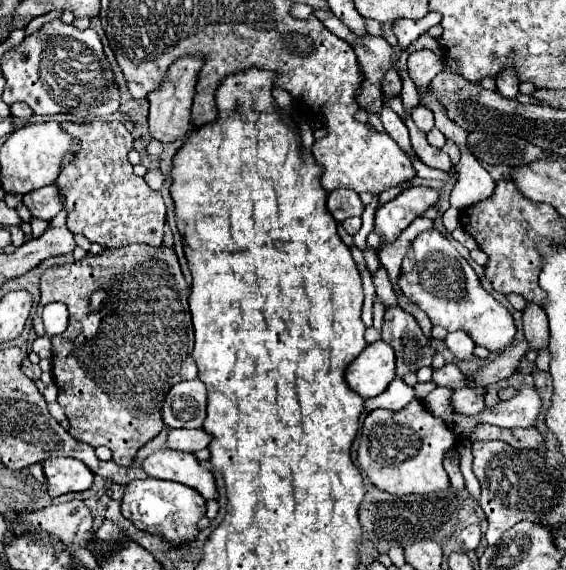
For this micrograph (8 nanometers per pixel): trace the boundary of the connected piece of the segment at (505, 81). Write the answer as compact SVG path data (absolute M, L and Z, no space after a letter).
M500 73L500 77L496 77L496 87L498 93L506 99L516 99L518 95L518 83L516 77L512 77L512 73Z

